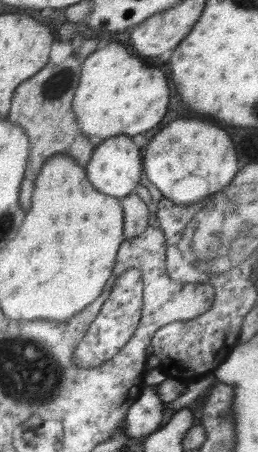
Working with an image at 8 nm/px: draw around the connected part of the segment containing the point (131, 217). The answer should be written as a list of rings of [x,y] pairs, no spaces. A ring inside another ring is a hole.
[[[130,193],[119,199],[123,208],[123,235],[125,240],[142,234],[148,227],[152,214],[146,203],[137,195]]]

